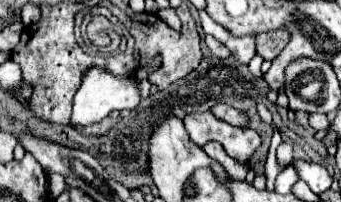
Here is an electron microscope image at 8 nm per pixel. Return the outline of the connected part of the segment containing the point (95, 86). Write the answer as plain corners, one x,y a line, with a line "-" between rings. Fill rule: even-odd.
88,70
84,74
82,86
74,94
74,104
72,104
72,116
70,116
70,126
74,128
84,128
98,124
102,118
106,118
114,110
132,110
140,102
140,90
136,88
134,82
128,78
118,78
112,74
106,74
106,70

